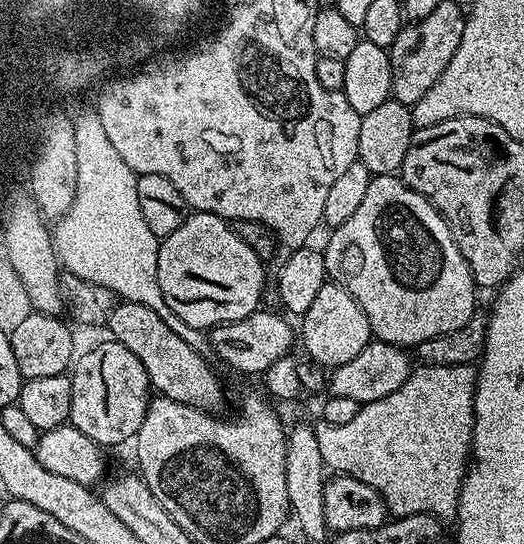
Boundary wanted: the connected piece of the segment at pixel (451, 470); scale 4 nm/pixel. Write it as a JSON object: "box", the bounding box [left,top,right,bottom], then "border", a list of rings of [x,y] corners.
{"box":[313,364,478,522],"border":[[[474,364],[418,366],[411,371],[400,390],[392,390],[388,398],[361,405],[352,422],[344,422],[344,426],[315,423],[313,429],[316,442],[327,469],[351,476],[360,482],[368,482],[368,486],[372,486],[372,490],[376,490],[384,498],[386,511],[391,517],[434,516],[443,522],[457,521],[462,479],[466,477],[466,469],[471,461],[474,387],[477,381],[478,374]]]}

